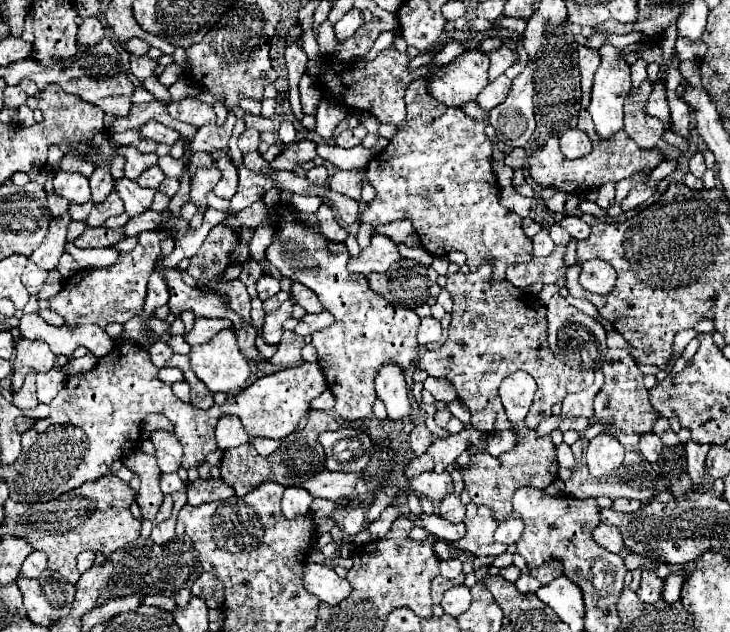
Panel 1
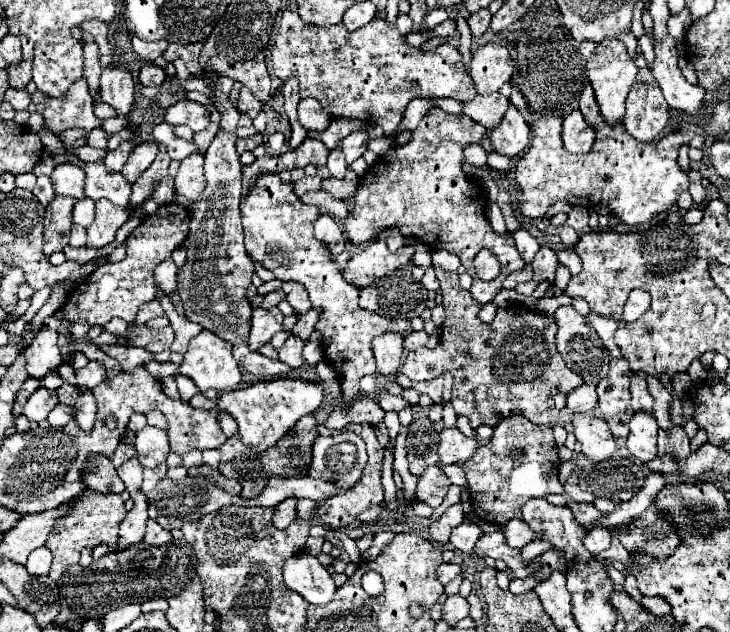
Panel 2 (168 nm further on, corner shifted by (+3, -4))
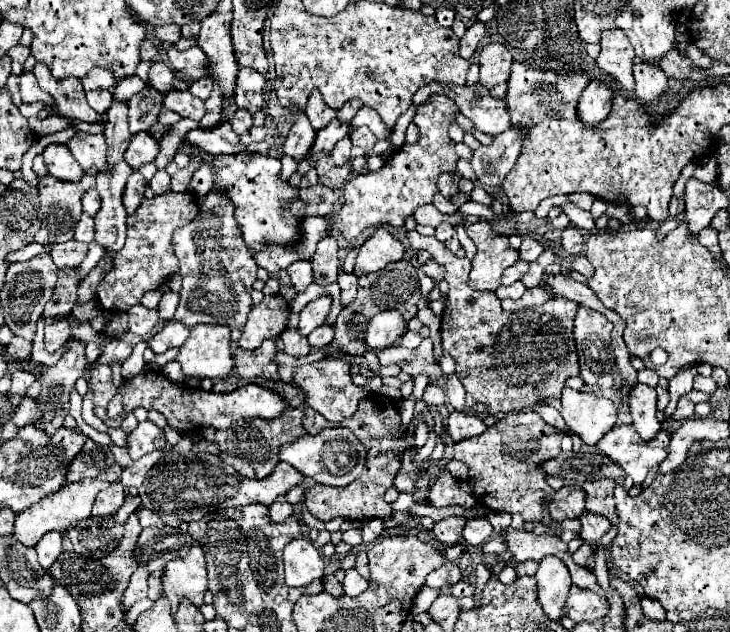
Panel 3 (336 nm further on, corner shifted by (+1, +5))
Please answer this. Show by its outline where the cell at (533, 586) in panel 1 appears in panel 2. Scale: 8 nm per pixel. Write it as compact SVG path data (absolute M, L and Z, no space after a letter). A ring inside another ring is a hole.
M533 575L523 577L523 579L513 579L513 581L509 583L509 591L511 591L511 593L515 593L515 595L521 595L521 593L531 591L537 583L539 583L539 579L537 579L537 577L533 577Z

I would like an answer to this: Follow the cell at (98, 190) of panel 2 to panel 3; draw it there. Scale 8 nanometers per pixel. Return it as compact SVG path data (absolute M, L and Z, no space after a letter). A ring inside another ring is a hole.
M79 132L67 142L67 148L85 172L91 168L97 168L97 172L107 172L107 142L103 134Z

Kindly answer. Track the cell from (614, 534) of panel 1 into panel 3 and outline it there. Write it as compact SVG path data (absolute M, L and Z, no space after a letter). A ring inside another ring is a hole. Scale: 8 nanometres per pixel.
M591 512L581 514L581 538L587 544L597 542L609 528L611 528L611 522L605 516L591 514Z

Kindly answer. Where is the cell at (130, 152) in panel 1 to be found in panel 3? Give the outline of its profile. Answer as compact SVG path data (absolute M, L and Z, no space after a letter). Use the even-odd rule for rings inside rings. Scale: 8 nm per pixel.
M141 132L131 138L129 148L125 150L125 160L133 170L139 170L141 166L155 160L159 154L159 142L149 132Z

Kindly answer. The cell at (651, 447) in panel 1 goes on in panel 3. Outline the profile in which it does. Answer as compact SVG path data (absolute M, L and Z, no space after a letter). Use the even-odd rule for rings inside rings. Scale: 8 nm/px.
M637 384L635 388L631 388L629 408L631 408L631 416L633 416L633 428L645 442L653 440L657 436L657 432L661 430L661 422L657 418L655 404L657 404L657 394L653 388L649 388L645 384Z

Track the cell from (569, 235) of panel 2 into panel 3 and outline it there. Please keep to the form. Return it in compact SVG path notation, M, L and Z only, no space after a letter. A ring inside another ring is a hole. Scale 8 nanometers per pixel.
M567 226L563 232L561 232L561 244L563 248L577 256L577 254L583 254L585 250L585 232L581 228L575 228L575 226Z

